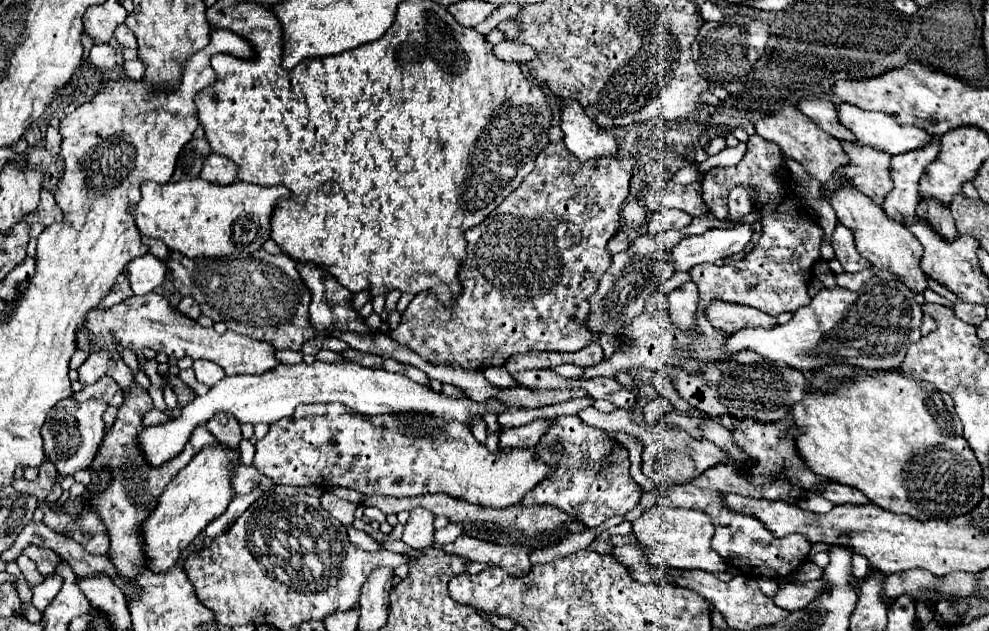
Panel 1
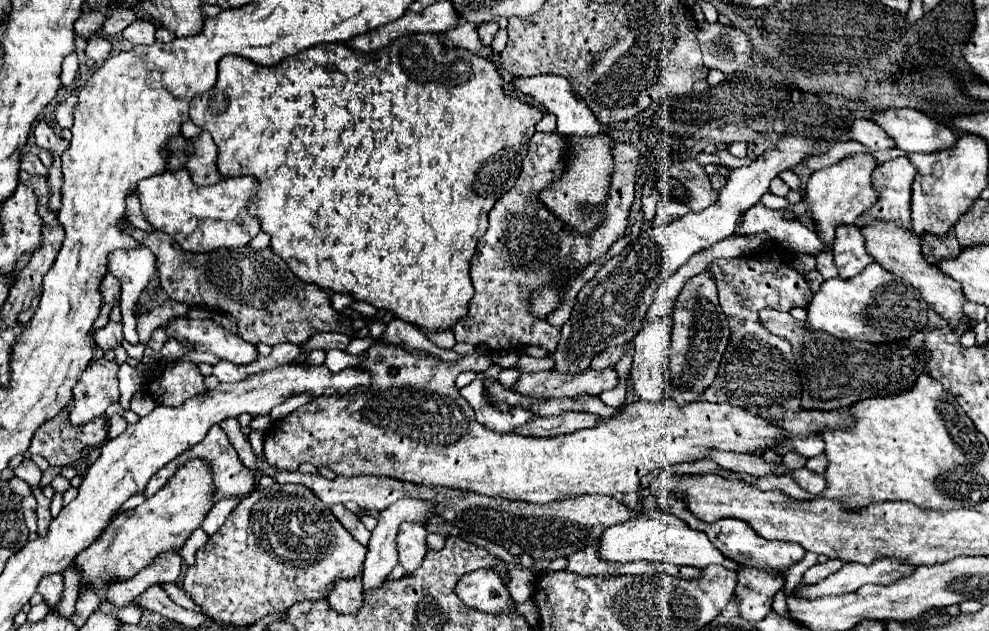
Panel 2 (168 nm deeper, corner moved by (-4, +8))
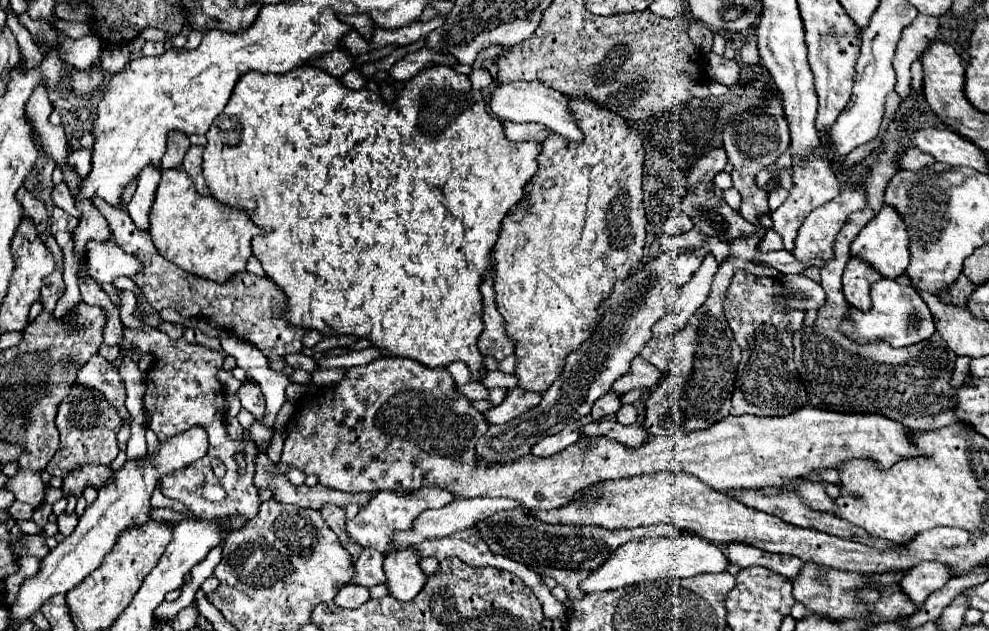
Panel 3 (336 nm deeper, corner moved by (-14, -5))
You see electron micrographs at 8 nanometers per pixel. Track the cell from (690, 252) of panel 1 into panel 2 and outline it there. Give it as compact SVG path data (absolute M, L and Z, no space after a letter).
M757 202L739 222L737 236L749 236L769 232L769 236L785 246L791 252L807 252L807 254L819 254L825 250L831 250L831 246L825 246L825 242L809 228L805 228L801 222L785 220L784 209L769 210L761 202Z

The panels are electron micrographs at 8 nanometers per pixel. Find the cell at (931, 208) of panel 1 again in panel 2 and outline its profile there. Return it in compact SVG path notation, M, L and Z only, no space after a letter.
M953 228L945 236L933 236L933 234L921 234L921 244L927 262L939 264L943 258L953 258L961 252L961 246L953 234Z

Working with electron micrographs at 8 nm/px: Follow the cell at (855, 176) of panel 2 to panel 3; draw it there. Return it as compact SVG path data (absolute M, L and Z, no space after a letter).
M845 181L843 183L843 191L839 197L835 197L833 201L817 207L815 211L809 213L809 217L803 221L803 225L799 227L799 233L797 233L797 239L795 239L795 249L791 251L795 259L799 261L809 261L809 259L823 259L823 261L829 261L833 257L833 243L835 243L835 237L837 233L841 231L841 227L845 225L845 221L849 219L851 213L863 209L867 205L865 201L865 191L861 187L857 189L851 189L851 183Z

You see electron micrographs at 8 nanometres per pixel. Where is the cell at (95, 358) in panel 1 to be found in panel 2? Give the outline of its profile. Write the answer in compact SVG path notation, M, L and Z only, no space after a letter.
M109 322L107 326L95 330L93 336L95 336L95 342L99 344L99 348L103 352L107 352L107 350L113 350L115 346L119 346L123 342L123 332L121 330L123 330L123 324Z

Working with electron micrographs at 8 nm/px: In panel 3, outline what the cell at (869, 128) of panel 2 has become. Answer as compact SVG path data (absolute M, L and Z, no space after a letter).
M909 147L903 157L901 157L901 165L903 169L911 169L911 171L917 171L921 167L927 167L927 165L933 165L935 159L923 151L919 151L917 147Z

